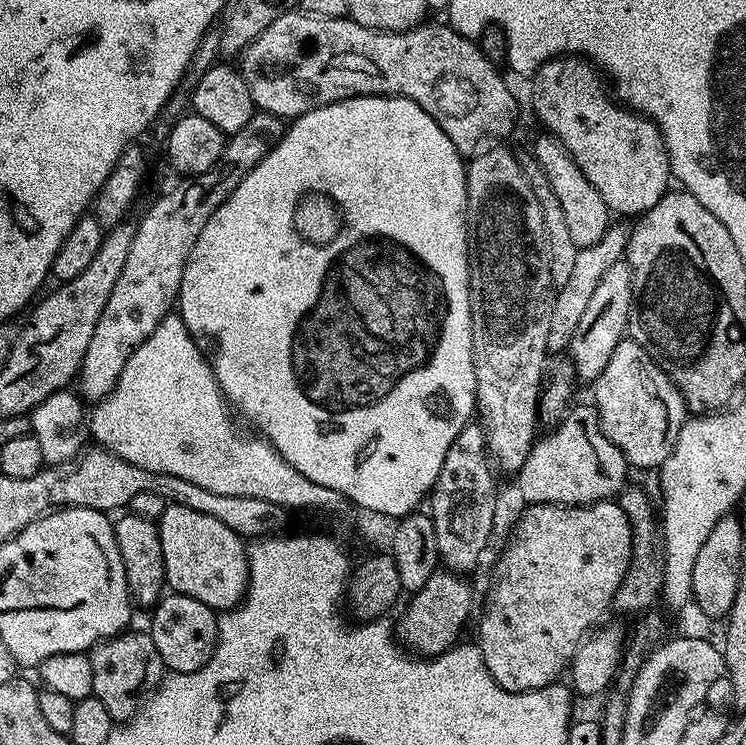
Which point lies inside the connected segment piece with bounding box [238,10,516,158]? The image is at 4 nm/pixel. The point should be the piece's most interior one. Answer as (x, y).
(300, 62)

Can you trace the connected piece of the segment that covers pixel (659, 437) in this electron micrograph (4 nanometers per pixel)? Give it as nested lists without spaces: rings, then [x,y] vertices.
[[[631,338],[620,341],[606,370],[594,382],[596,401],[594,407],[600,416],[600,429],[624,452],[629,465],[636,468],[659,469],[678,442],[678,430],[686,419],[684,400],[672,377],[657,364],[648,351],[635,344]]]

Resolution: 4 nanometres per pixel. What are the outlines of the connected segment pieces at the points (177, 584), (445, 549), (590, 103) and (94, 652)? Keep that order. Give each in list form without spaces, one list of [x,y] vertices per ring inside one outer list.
[[[168,504],[158,521],[164,579],[173,593],[189,596],[213,610],[236,607],[248,591],[248,553],[242,537],[230,526],[198,514],[190,506]]]
[[[469,422],[458,438],[454,438],[450,450],[446,450],[446,462],[442,462],[436,486],[430,493],[430,515],[440,560],[457,574],[468,574],[479,562],[492,536],[492,527],[496,524],[496,480],[492,472],[484,429],[479,423]]]
[[[576,54],[547,60],[534,77],[536,89],[532,92],[532,104],[536,107],[537,118],[548,127],[545,129],[559,138],[574,162],[578,162],[578,170],[582,170],[582,174],[586,174],[586,179],[594,185],[594,190],[602,194],[609,213],[616,215],[617,212],[620,218],[636,218],[651,210],[669,191],[672,167],[668,161],[668,147],[664,145],[664,135],[653,120],[617,102],[610,92],[608,97],[599,75],[596,64]]]
[[[125,630],[120,635],[113,636],[111,640],[101,640],[90,652],[90,666],[94,666],[92,695],[97,696],[102,702],[102,706],[106,706],[106,710],[110,710],[112,719],[116,722],[131,721],[132,717],[140,711],[145,697],[160,687],[160,682],[166,675],[164,663],[162,658],[156,655],[156,647],[151,635],[147,631],[132,631]]]

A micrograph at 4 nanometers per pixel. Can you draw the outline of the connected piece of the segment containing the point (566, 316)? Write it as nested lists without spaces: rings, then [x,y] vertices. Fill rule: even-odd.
[[[624,222],[609,223],[606,234],[594,242],[594,246],[576,248],[572,257],[572,268],[566,278],[566,286],[556,288],[552,301],[552,321],[550,322],[550,338],[548,339],[549,349],[567,349],[569,340],[574,338],[574,330],[578,330],[578,322],[582,322],[582,314],[594,295],[594,289],[598,287],[598,281],[602,274],[614,266],[614,262],[625,259],[628,243],[632,237],[632,228],[624,225]],[[620,223],[620,224],[616,224]]]

